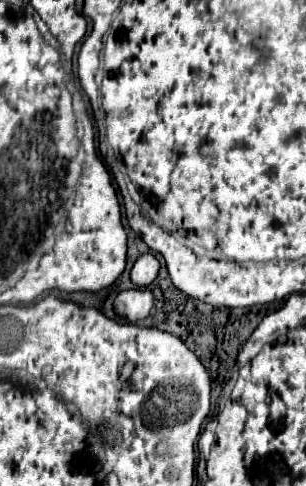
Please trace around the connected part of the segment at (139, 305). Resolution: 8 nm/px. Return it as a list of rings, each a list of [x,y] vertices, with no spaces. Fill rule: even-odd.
[[[133,288],[119,292],[115,298],[115,312],[125,316],[129,322],[145,320],[153,308],[153,292],[149,288]]]

